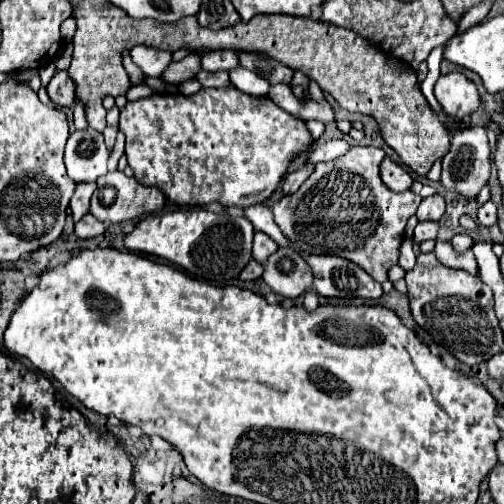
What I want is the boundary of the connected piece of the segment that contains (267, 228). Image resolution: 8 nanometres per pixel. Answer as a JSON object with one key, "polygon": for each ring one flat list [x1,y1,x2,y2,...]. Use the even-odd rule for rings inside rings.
{"polygon":[[261,201,261,203,255,203,247,209,243,209,243,215,255,225,257,231,263,231,267,233,279,247,291,247,293,243,281,233,281,229,277,227,277,223,273,221,273,213,267,205,267,201]]}

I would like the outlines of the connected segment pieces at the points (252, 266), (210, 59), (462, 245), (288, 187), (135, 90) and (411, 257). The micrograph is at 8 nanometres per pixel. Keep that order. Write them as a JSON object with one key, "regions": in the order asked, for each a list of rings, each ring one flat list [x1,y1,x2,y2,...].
{"regions":[[[251,259,251,261,245,265,245,269,239,273,239,279,241,279,241,281,259,279,259,277,261,277,261,273,263,273,263,265,261,265,261,263,257,263,255,259]],[[211,51,201,55,203,69,207,71,231,71,239,67,239,57,235,51]],[[455,235,451,239,451,245,453,245,453,249,457,253,465,253,465,251,469,251,473,247,473,239,469,235]],[[303,165,303,167,299,167,299,169,295,169,293,173,289,173,287,175,287,179,285,179,285,189,283,189,283,195,289,195,289,193,295,193,297,189,299,189,299,185,311,175,311,171,313,171,313,165]],[[133,85,125,97,127,97,127,101,137,101,137,99,149,97,151,93,153,93,153,91,151,91,147,85]],[[405,239,403,245,401,245,399,265,401,265,405,271,413,269,413,265,415,265,415,253,413,253,413,243,411,243,411,239]]]}

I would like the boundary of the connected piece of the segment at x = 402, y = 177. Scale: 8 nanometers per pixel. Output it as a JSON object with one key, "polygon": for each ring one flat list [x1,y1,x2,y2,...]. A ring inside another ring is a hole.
{"polygon":[[389,157,381,163,381,179,385,181,385,185,387,185,391,191,397,191,397,193,409,191,411,185,413,185,411,175,409,175,401,165,393,163]]}

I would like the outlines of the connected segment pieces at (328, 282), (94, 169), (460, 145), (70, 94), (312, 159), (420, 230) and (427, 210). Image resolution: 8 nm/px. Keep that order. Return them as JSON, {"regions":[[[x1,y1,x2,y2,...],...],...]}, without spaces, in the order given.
{"regions":[[[299,251,313,271,313,287,323,297,363,297,379,299,383,295,381,283,373,279,353,261,333,255,311,255]],[[91,127,71,133,65,145,65,167,67,175,81,181,97,181,97,177,107,173,107,147,103,135]],[[465,127,451,139,451,151,441,161,441,185,449,191,463,195,465,199,475,199,483,185,489,181,491,173,491,149,487,141,487,131,483,127]],[[67,71,55,73,55,77,47,85,49,99,59,107,69,107,75,101,75,83,67,77]],[[331,139,325,141,323,145,319,145,311,155,309,155,309,163,327,162,329,159,335,159,339,155,345,155,349,151,349,143,345,139]],[[419,223,419,225,415,227,413,239,415,239,417,243,423,243,423,241,427,241,427,239,435,239,435,237,437,237,437,229,439,229,437,223]],[[433,195,421,201,417,209,417,219,419,221,439,221,445,213,445,199,441,195]]]}

